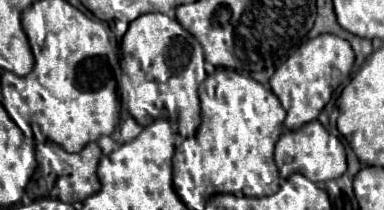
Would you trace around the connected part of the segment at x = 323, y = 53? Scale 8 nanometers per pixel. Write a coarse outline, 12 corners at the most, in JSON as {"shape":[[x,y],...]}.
{"shape":[[337,35],[303,43],[271,77],[285,127],[331,97]]}

